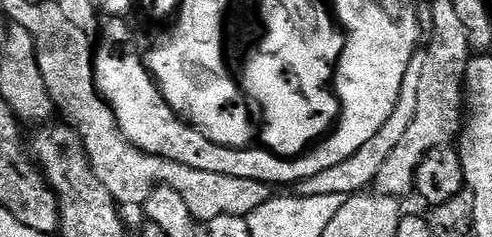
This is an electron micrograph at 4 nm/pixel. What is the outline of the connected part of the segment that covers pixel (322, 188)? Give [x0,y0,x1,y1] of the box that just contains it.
[295,54,424,198]

